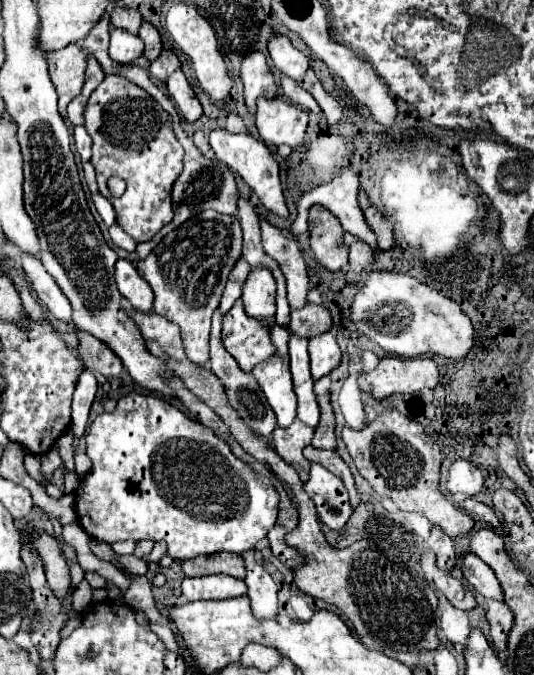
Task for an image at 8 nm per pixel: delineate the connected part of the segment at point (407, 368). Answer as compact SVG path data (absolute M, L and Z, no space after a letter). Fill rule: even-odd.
M383 358L377 368L359 376L359 388L363 392L371 392L375 400L383 400L391 394L435 388L437 382L439 372L431 358Z

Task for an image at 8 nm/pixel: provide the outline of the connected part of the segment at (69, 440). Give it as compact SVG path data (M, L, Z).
M67 430L56 441L56 446L59 451L59 455L63 460L63 463L67 470L75 470L74 451L73 451L74 434L71 430Z

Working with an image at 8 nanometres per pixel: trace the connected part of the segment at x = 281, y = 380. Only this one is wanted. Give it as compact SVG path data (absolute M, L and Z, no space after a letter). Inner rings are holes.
M281 326L271 328L273 344L277 346L277 354L269 358L269 362L261 362L251 374L257 378L259 386L263 388L281 428L289 428L297 418L297 396L291 384L289 372L289 330Z

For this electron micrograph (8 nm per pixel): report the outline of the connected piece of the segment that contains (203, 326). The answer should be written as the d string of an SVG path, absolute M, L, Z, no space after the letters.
M203 210L169 232L145 260L137 262L139 276L151 284L155 294L153 312L179 326L185 354L197 366L209 362L211 314L219 306L227 276L241 256L241 242L241 224L235 216Z

